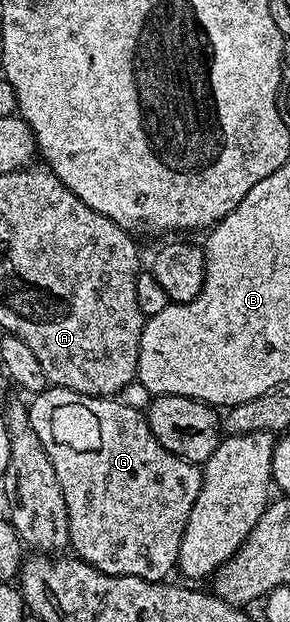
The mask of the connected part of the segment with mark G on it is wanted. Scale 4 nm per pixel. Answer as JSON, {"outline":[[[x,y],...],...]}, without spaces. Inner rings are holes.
{"outline":[[[49,385],[47,390],[35,395],[27,403],[28,423],[30,428],[38,434],[38,440],[42,440],[42,448],[46,448],[46,456],[50,456],[50,464],[54,464],[54,472],[58,476],[58,484],[62,488],[62,496],[66,500],[66,512],[68,513],[68,541],[75,557],[89,562],[94,568],[98,568],[107,574],[125,574],[126,576],[138,576],[148,582],[163,582],[177,565],[176,557],[182,544],[182,535],[186,524],[190,520],[190,512],[194,508],[194,500],[198,500],[202,470],[195,462],[187,462],[185,458],[179,458],[174,452],[162,448],[158,440],[150,432],[147,417],[139,409],[130,407],[121,400],[112,396],[93,396],[91,394],[79,394],[73,390],[67,390],[61,386]]]}

